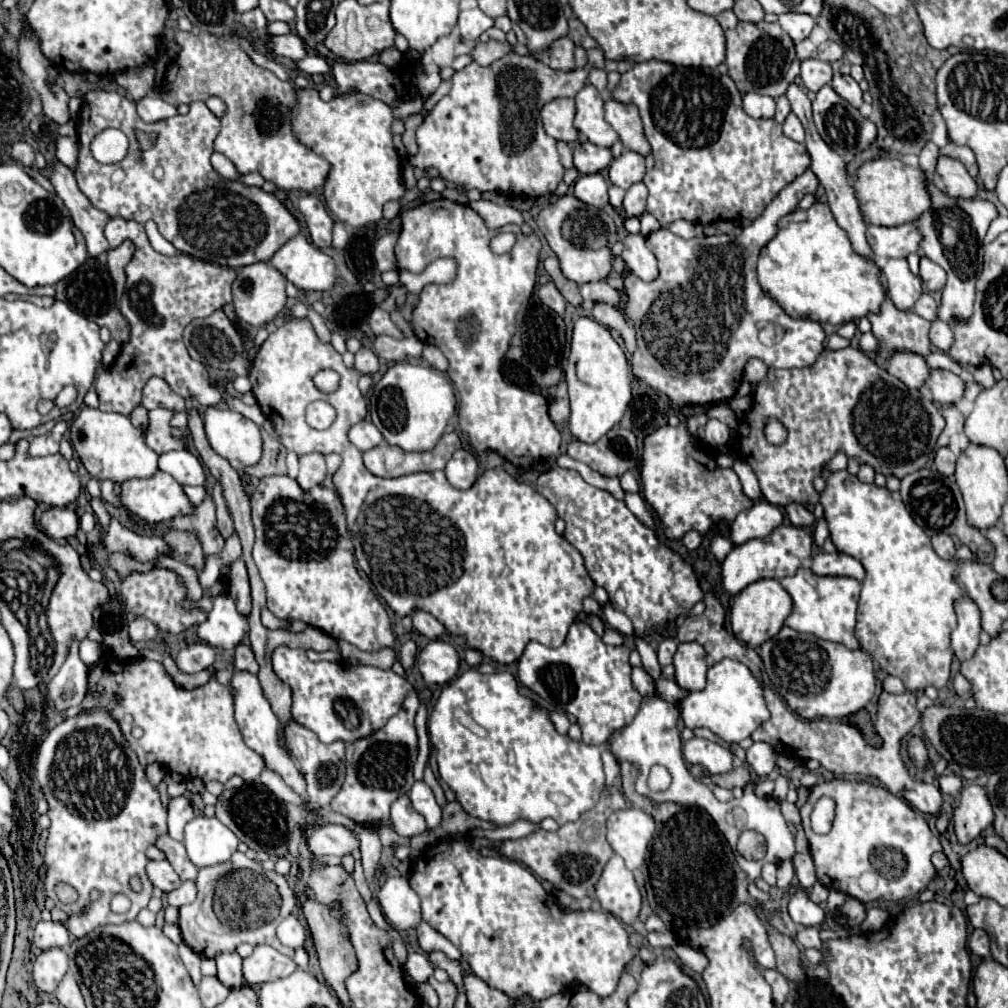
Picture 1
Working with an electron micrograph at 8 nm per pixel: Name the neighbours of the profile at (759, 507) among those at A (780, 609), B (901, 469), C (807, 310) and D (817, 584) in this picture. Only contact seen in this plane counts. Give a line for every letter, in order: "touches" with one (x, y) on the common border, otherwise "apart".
A: apart
B: touches (772, 504)
C: apart
D: apart

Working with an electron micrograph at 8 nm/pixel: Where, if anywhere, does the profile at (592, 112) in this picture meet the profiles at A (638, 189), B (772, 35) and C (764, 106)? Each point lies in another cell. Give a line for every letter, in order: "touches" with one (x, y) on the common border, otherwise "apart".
A: apart
B: apart
C: apart

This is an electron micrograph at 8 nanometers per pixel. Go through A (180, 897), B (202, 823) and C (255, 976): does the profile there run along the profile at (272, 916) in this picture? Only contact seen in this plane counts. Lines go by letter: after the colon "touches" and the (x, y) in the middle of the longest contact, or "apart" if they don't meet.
A: touches (195, 897)
B: touches (214, 865)
C: touches (272, 947)

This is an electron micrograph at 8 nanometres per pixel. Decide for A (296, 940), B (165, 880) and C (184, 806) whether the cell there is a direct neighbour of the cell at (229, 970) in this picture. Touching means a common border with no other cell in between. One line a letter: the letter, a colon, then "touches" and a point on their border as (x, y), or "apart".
A: apart
B: apart
C: apart

